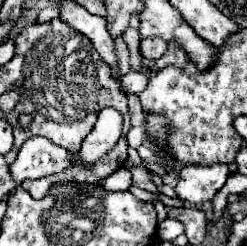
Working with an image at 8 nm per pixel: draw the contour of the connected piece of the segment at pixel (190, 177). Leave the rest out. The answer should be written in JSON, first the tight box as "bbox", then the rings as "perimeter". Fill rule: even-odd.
{"bbox":[176,164,228,204],"perimeter":[[[212,164],[212,166],[184,166],[180,170],[180,180],[176,192],[182,200],[200,204],[214,198],[214,194],[224,186],[228,178],[226,164]]]}

